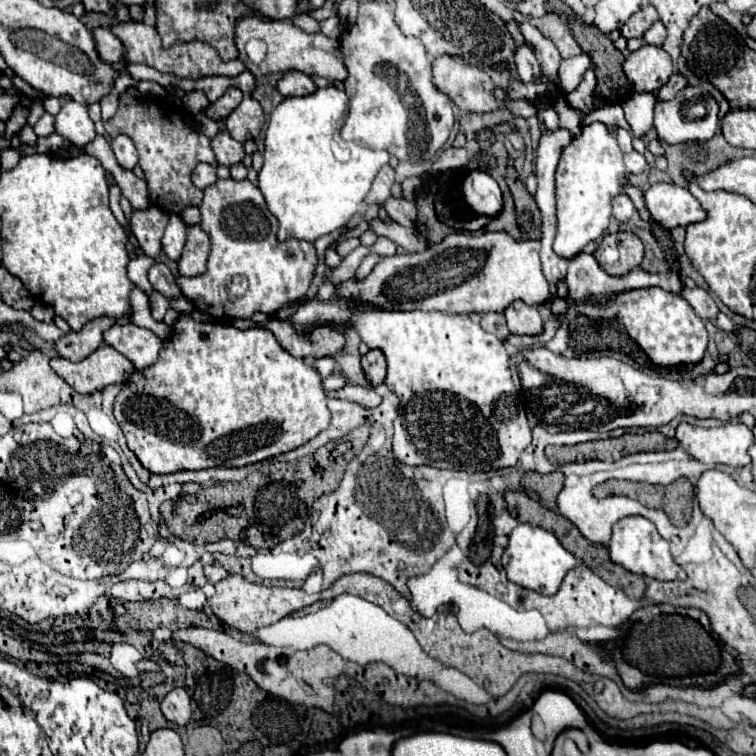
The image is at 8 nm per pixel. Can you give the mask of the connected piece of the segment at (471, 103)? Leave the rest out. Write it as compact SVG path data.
M442 55L432 61L432 81L438 91L446 93L462 111L474 111L474 113L490 113L496 109L502 109L504 103L494 99L496 85L492 83L490 75L484 69L478 69L470 65L468 61L462 61L462 57L450 57Z

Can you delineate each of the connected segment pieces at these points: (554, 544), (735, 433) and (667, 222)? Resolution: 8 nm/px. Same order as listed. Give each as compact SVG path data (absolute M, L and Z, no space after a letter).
M518 523L518 527L510 533L508 547L502 555L502 565L512 583L534 589L542 595L554 595L566 573L576 565L576 557L562 547L554 533L528 523Z
M682 421L676 429L676 439L686 453L690 453L694 459L698 459L706 465L724 463L724 465L732 465L732 467L744 467L750 463L748 447L754 443L754 435L744 423L726 423L716 429L704 429L704 427L696 427L696 425Z
M656 183L644 193L644 203L652 221L660 223L664 229L686 227L706 219L706 211L686 187Z

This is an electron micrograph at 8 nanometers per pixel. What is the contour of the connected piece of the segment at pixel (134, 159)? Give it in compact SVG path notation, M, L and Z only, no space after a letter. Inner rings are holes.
M118 135L112 139L112 151L124 169L133 170L138 163L138 151L128 135Z

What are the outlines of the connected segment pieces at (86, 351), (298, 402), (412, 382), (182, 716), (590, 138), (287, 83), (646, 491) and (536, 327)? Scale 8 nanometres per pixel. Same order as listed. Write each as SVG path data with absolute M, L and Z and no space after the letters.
M102 317L102 319L94 319L90 323L86 323L80 331L70 331L66 335L62 335L56 341L56 351L60 357L70 359L70 361L82 361L86 359L90 353L94 353L94 349L98 349L98 345L102 345L102 333L112 327L116 321L112 317Z
M182 315L176 323L174 323L174 335L172 339L166 341L164 349L160 351L158 361L144 369L142 373L132 373L126 389L120 391L120 395L116 397L116 405L114 405L114 417L120 423L128 447L130 451L136 453L136 457L140 459L140 463L152 471L152 473L174 473L180 469L208 469L208 467L218 467L218 465L226 465L226 467L242 467L248 463L256 463L268 457L274 457L278 453L286 453L292 451L304 443L308 443L312 437L316 437L320 431L324 431L330 423L330 411L326 407L326 393L322 389L322 377L310 367L310 363L306 363L304 359L296 359L292 357L286 349L280 347L280 343L274 339L272 331L268 329L238 329L234 325L216 325L216 323L200 323L194 321L188 315Z
M312 299L304 305L300 305L292 315L290 321L294 325L310 325L314 321L336 321L336 323L344 323L350 325L360 339L370 347L370 349L380 349L386 355L388 361L388 375L386 375L386 385L400 397L400 413L394 421L394 445L392 451L396 455L398 461L406 463L406 465L430 465L430 467L438 467L438 469L458 469L458 471L468 471L468 473L478 473L478 471L492 471L492 469L504 469L504 467L514 467L520 459L520 453L532 443L532 429L528 425L526 413L520 413L518 405L516 405L516 387L510 379L510 367L508 367L508 353L504 343L496 337L490 335L488 331L484 331L478 323L474 323L468 315L446 315L446 313L438 313L438 311L388 311L388 309L378 309L378 305L366 305L366 303L356 303L356 301L344 301L340 307L332 301L320 301L320 299Z
M172 689L164 699L162 699L162 713L168 721L176 725L186 725L190 721L192 709L190 709L190 695L186 689Z
M600 121L586 125L580 135L574 135L572 141L562 149L554 175L558 217L554 251L560 257L572 259L574 255L582 253L586 243L596 241L608 233L608 223L612 217L610 203L618 193L624 193L624 185L628 183L628 171L622 157L624 153L620 151L610 127Z
M286 71L284 77L276 83L276 89L284 97L296 97L296 95L310 95L316 91L316 85L312 79L300 71Z
M678 479L670 485L648 485L648 483L632 483L632 481L606 481L594 489L596 497L610 495L626 495L630 499L640 501L646 507L662 509L670 517L674 525L686 525L692 515L694 503L694 485L688 479Z
M514 301L506 311L508 329L514 335L540 335L544 331L544 321L538 313L538 307L530 307L522 301Z

